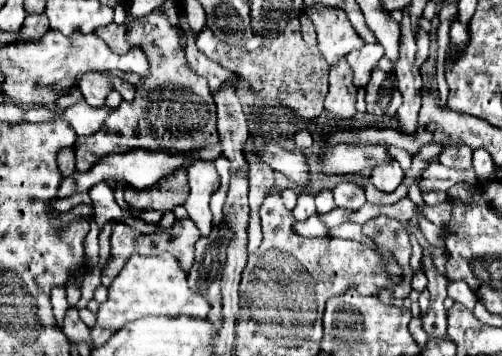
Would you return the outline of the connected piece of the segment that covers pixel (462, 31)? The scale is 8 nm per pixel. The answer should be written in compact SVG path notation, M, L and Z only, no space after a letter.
M453 22L453 26L450 28L450 41L463 50L469 42L469 26L467 24L461 24L461 22Z

